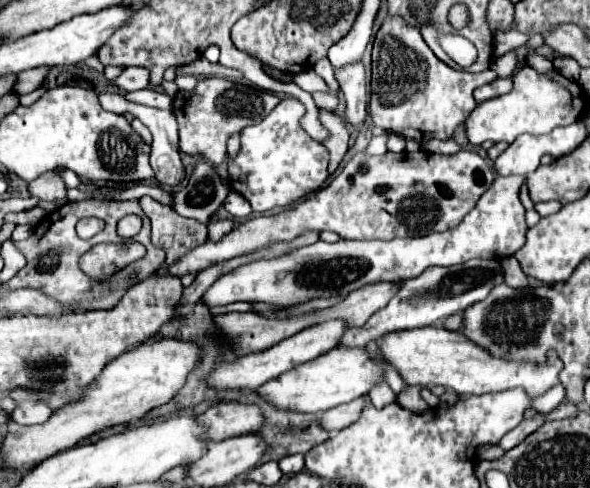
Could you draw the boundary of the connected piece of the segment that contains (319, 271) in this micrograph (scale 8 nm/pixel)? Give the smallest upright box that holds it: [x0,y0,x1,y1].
[204,176,528,306]

